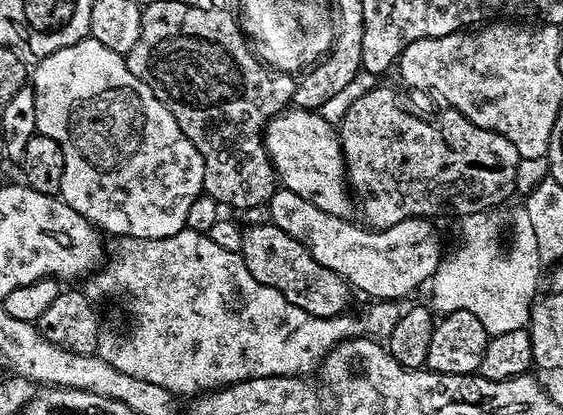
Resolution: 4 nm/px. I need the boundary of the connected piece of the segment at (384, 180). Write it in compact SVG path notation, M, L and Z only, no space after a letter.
M376 86L370 88L365 94L361 94L361 98L357 98L357 102L353 102L353 106L349 106L349 110L343 115L342 120L338 121L337 131L339 134L339 144L343 148L343 161L347 164L347 179L350 187L353 189L354 195L358 197L357 204L363 207L363 216L368 225L372 229L378 230L388 228L397 222L407 220L411 216L420 218L436 218L435 216L455 216L462 218L470 216L476 211L477 206L491 206L487 204L499 204L502 200L507 200L511 196L511 192L516 191L515 179L517 178L517 166L520 157L517 154L517 146L513 146L513 142L509 142L509 138L505 138L496 132L490 132L484 128L471 124L469 118L465 118L454 110L443 110L436 120L422 120L419 116L410 116L401 105L395 101L395 96L387 88Z

